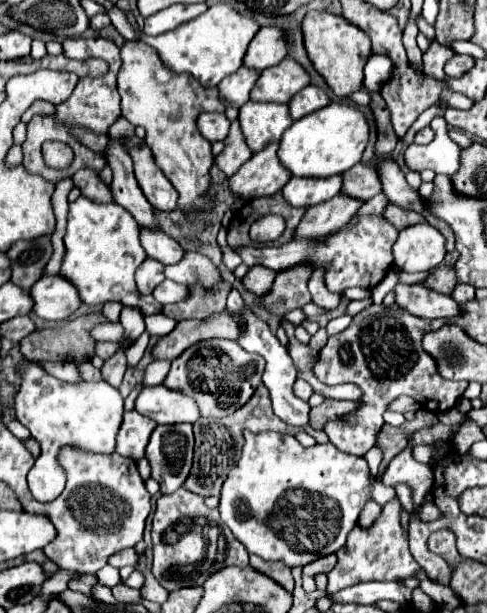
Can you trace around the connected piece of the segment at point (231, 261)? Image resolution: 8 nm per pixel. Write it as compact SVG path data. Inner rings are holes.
M221 228L221 230L219 230L219 236L217 236L219 248L221 248L221 252L223 252L223 264L225 264L229 270L235 270L235 268L241 264L241 256L229 248L229 244L227 244L227 240L225 240L225 234L227 234L227 230Z

